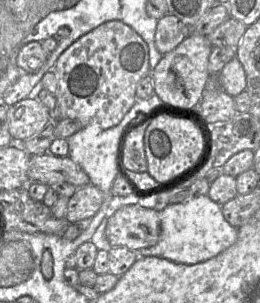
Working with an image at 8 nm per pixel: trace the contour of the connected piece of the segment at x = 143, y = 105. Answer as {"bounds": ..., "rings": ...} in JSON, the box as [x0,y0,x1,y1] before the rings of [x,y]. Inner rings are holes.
{"bounds":[67,93,165,195],"rings":[[[155,93],[148,99],[137,99],[118,125],[109,129],[102,129],[98,125],[88,125],[67,139],[69,145],[68,157],[84,170],[90,179],[90,183],[105,195],[111,192],[113,182],[118,176],[117,146],[124,128],[136,115],[147,112],[160,104],[165,104],[165,102]]]}

